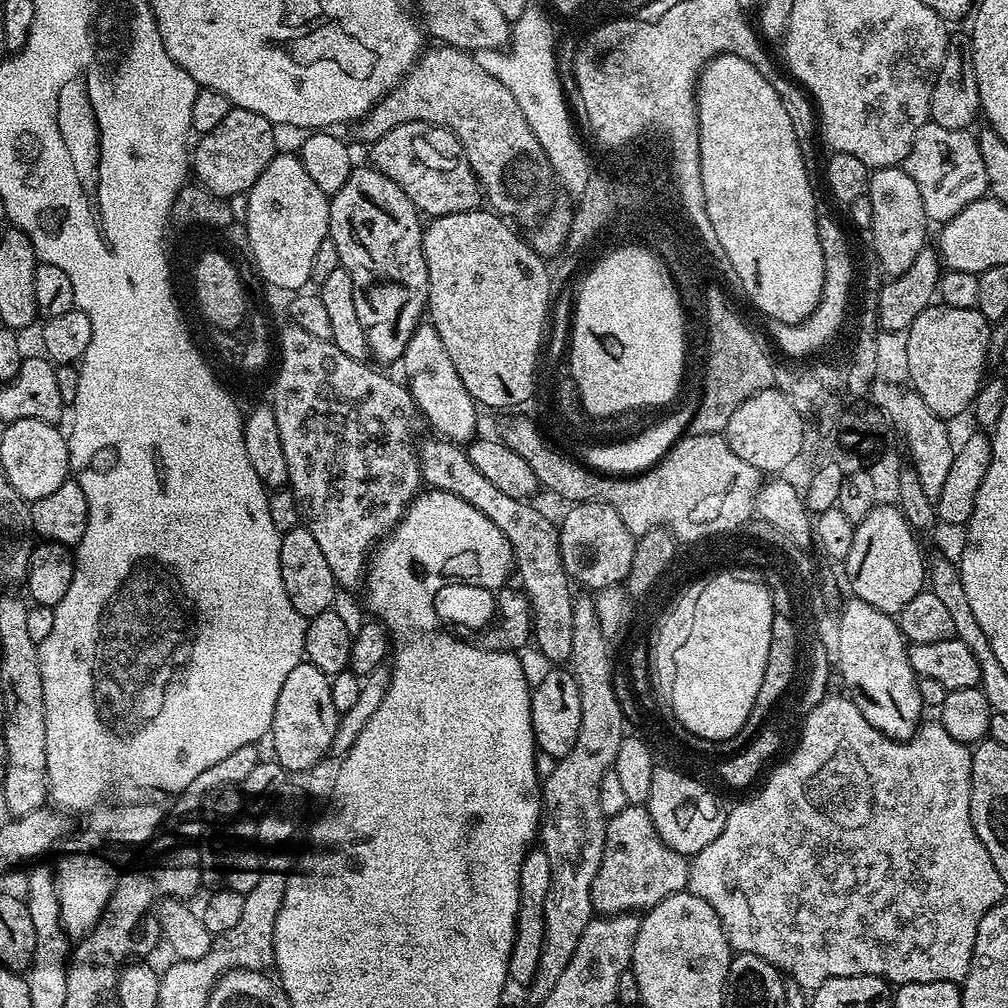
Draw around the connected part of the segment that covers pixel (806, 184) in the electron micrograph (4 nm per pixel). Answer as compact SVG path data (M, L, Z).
M715 56L704 66L700 74L695 94L697 118L700 124L700 154L702 186L706 194L706 214L710 218L710 226L714 226L718 242L722 244L724 254L731 259L734 271L740 279L739 287L744 288L752 304L760 312L769 316L769 321L782 324L799 325L818 306L822 286L824 285L824 255L822 242L818 234L818 211L816 212L816 196L812 193L812 180L808 177L809 165L804 162L804 155L798 146L798 138L794 134L794 122L790 122L790 114L774 86L757 70L753 61L741 56Z

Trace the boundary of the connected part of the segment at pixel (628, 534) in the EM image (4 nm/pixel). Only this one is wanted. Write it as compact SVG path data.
M597 500L576 502L569 508L572 509L565 514L564 521L560 520L558 524L565 570L577 571L579 583L585 589L622 576L627 566L634 562L636 540L633 530L624 525L610 505L600 504Z

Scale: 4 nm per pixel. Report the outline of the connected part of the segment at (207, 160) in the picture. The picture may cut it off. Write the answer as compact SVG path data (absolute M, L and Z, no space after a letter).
M234 106L219 126L203 133L197 144L195 141L190 156L191 171L197 176L195 179L216 196L231 198L247 193L277 155L276 132L277 129L262 114Z

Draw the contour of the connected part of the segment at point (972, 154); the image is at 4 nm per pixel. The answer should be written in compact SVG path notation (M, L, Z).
M934 123L923 124L914 134L910 154L904 159L903 169L914 178L918 186L918 194L922 194L922 206L926 210L929 221L943 222L951 216L956 216L970 202L985 199L988 192L988 179L986 178L986 165L982 162L982 150L978 150L976 136L968 130L946 130L946 126Z

